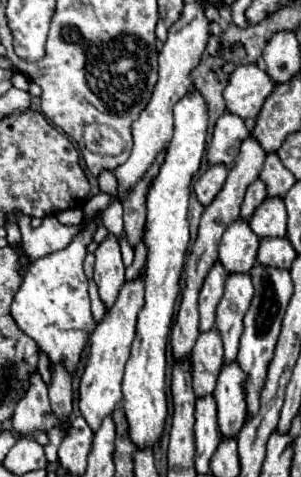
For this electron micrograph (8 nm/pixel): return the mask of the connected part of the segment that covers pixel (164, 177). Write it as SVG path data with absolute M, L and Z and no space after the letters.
M193 87L183 99L177 101L175 109L175 135L167 145L165 161L159 167L157 177L153 177L147 193L147 223L143 241L147 245L147 261L143 271L145 283L145 305L137 315L137 333L131 345L131 357L125 365L123 377L123 409L129 421L131 441L143 449L153 447L161 439L165 417L167 417L167 397L165 397L165 349L171 331L175 301L181 291L179 279L185 265L185 253L189 247L189 193L193 173L199 171L201 157L205 151L207 137L207 103L203 95Z

